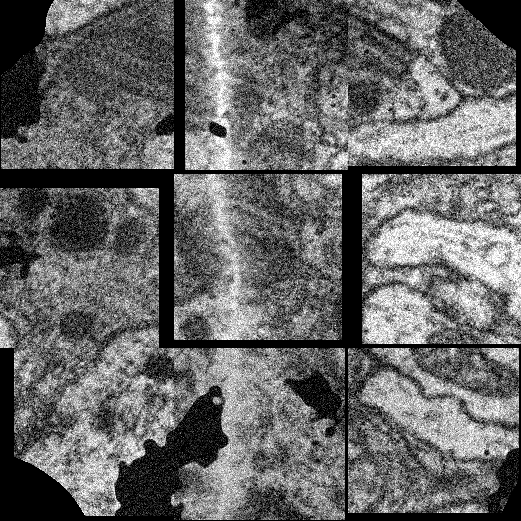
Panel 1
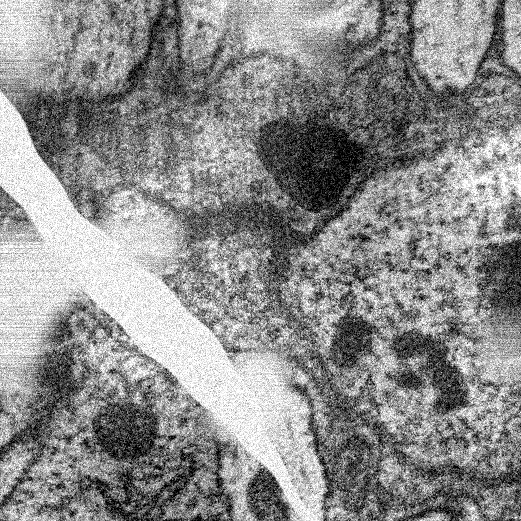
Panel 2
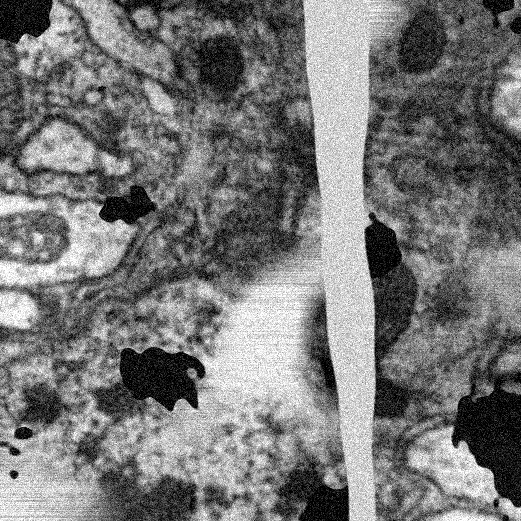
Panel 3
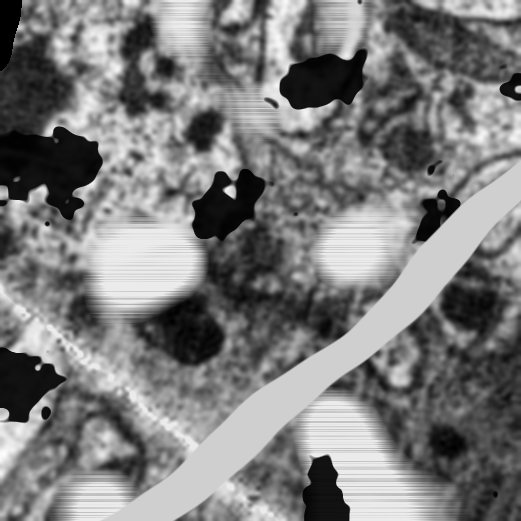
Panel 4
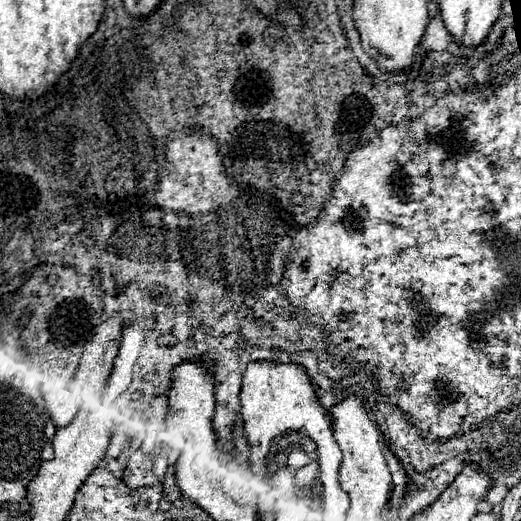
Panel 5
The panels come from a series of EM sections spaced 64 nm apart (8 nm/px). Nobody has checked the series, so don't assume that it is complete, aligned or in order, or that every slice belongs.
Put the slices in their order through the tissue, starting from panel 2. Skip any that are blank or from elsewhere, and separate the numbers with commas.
2, 4, 3, 5, 1

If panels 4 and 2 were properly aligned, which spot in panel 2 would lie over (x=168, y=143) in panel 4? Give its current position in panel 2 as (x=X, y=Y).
(x=379, y=310)

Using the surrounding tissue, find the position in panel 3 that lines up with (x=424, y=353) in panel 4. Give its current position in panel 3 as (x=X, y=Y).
(x=277, y=91)

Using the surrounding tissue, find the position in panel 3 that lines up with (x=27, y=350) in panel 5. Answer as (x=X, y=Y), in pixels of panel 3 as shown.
(x=210, y=20)

